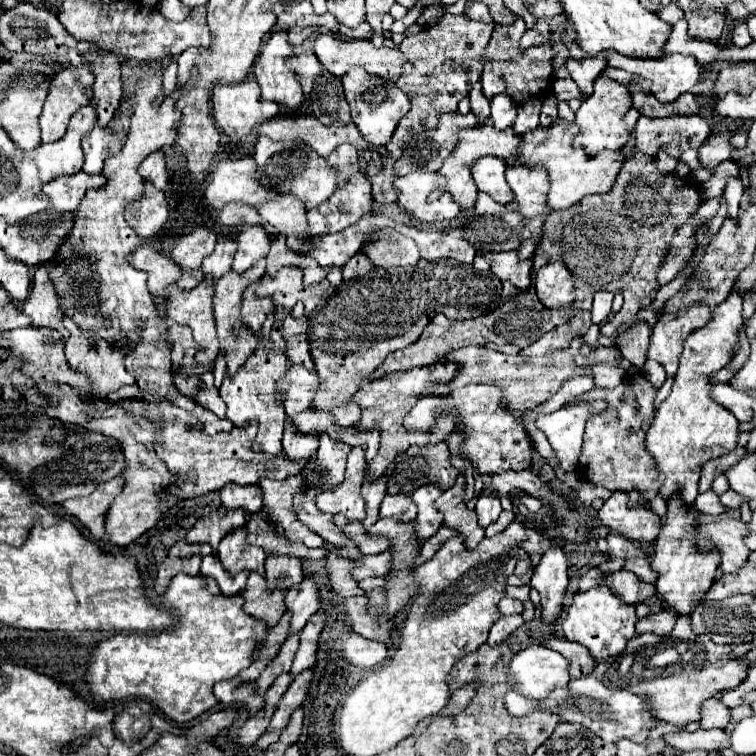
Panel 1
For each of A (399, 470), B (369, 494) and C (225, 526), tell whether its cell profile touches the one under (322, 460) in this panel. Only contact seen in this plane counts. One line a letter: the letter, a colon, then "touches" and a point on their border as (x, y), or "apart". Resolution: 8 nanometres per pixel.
A: apart
B: apart
C: apart

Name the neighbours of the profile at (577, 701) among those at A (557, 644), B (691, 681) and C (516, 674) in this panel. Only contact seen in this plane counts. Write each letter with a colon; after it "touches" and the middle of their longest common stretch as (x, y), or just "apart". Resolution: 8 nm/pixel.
A: touches (580, 677)
B: touches (626, 690)
C: touches (542, 698)

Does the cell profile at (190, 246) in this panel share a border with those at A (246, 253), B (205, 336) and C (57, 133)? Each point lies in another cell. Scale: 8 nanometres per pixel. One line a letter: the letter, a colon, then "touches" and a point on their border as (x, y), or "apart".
A: apart
B: touches (189, 289)
C: apart

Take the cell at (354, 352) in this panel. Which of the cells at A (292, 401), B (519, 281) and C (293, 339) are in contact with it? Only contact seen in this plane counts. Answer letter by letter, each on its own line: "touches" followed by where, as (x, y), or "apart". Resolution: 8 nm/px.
A: touches (314, 388)
B: touches (496, 275)
C: touches (308, 344)

